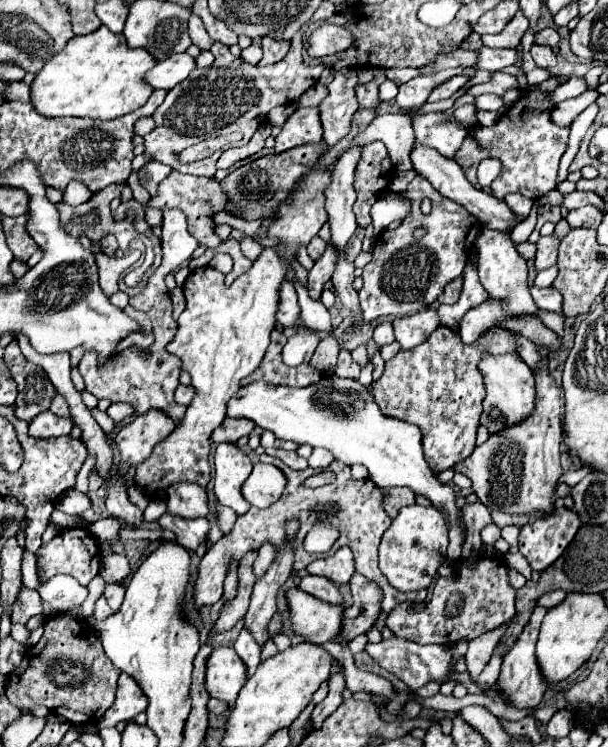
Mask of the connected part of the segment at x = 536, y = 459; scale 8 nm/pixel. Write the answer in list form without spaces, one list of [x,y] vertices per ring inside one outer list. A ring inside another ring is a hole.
[[[539,347],[539,351],[543,355],[543,371],[535,373],[535,379],[537,379],[535,413],[527,421],[489,437],[483,445],[475,447],[475,451],[467,459],[463,459],[461,463],[453,467],[455,471],[465,473],[473,481],[473,491],[477,493],[479,501],[495,511],[505,511],[505,513],[529,513],[529,511],[549,513],[553,511],[553,491],[561,477],[559,455],[561,455],[561,435],[563,435],[563,423],[561,423],[563,399],[561,399],[561,391],[557,389],[557,385],[553,383],[547,371],[547,351],[543,347]]]

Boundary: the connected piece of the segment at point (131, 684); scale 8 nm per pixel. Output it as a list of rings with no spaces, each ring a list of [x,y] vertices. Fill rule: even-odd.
[[[121,673],[119,683],[117,683],[117,697],[115,703],[107,709],[107,713],[97,721],[97,725],[103,727],[115,727],[119,721],[131,721],[137,713],[145,711],[147,701],[143,691],[137,687],[137,683]]]

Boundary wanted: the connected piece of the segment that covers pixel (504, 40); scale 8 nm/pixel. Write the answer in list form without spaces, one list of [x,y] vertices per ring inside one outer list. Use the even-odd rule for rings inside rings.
[[[517,11],[517,15],[507,23],[507,27],[501,33],[483,35],[481,39],[485,47],[517,47],[527,27],[529,27],[529,19],[521,11]]]

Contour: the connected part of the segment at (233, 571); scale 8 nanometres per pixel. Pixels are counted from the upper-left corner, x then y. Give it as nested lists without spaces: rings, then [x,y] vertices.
[[[233,563],[229,573],[227,573],[227,579],[225,579],[225,593],[223,593],[223,599],[229,601],[235,597],[235,589],[237,589],[237,565]]]

